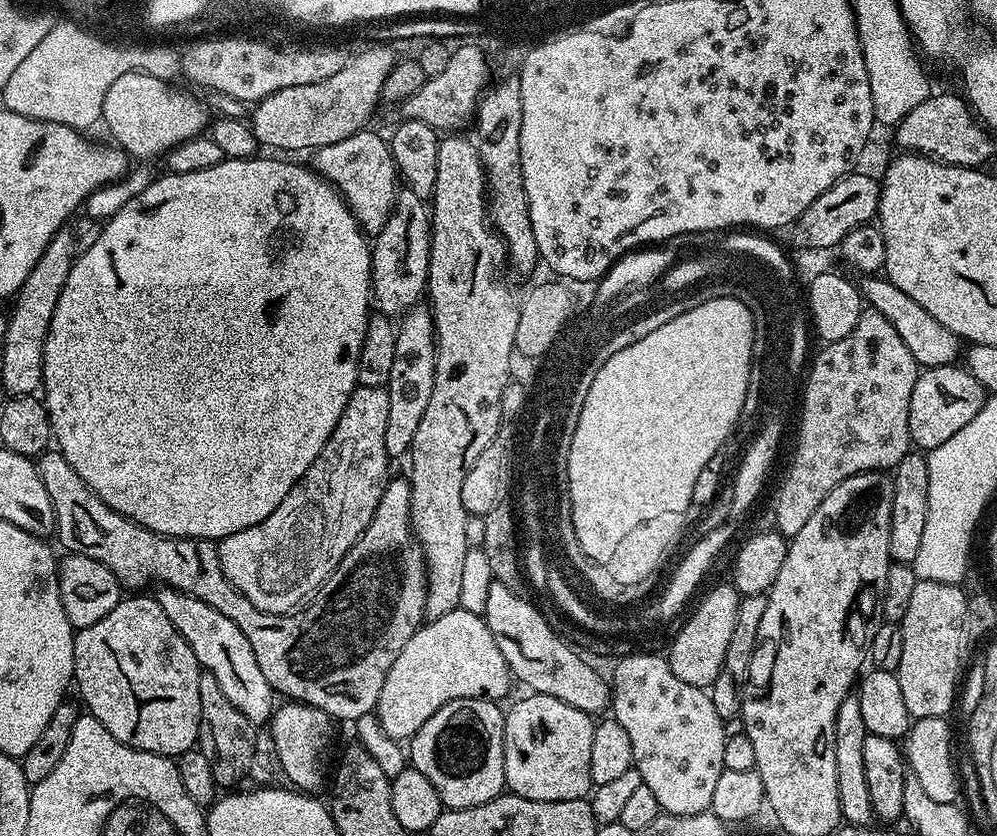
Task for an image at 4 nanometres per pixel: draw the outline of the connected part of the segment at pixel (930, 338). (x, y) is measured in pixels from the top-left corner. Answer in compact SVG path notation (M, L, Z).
M868 274L863 277L864 281L859 281L861 297L866 301L867 307L871 311L882 314L882 318L886 318L886 322L890 322L890 326L894 326L894 330L898 330L902 342L906 346L906 350L910 350L910 354L914 354L917 365L921 369L937 368L943 364L955 365L956 360L961 359L962 341L950 330L946 330L946 326L942 326L942 322L938 322L931 316L927 310L922 310L922 306L918 306L918 302L914 302L914 298L910 298L910 294L898 290L898 286L894 286L894 282L890 282L883 275Z

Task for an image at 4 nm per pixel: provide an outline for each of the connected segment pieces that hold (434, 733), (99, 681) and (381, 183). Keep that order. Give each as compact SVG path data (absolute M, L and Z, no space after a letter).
M471 696L442 706L410 738L411 767L417 768L438 790L445 809L482 806L505 791L505 709L495 700Z
M148 594L125 595L94 626L79 629L74 635L75 687L80 687L83 707L98 718L118 742L143 752L179 758L183 752L197 747L200 738L200 703L198 678L202 671L194 650L180 631L166 618L159 602Z
M361 130L342 142L322 146L311 153L311 167L319 172L348 203L348 209L365 233L375 234L388 220L398 191L398 173L387 139L376 132Z

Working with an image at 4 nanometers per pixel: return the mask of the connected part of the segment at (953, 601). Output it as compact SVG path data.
M917 580L914 586L910 606L906 606L906 614L903 620L899 621L902 630L902 662L898 662L895 670L909 717L921 720L949 715L948 704L952 702L953 684L959 682L965 675L964 667L968 664L968 647L971 646L972 636L974 636L974 630L967 622L967 602L970 596L968 592L964 593L964 590L959 584L926 582L925 580Z

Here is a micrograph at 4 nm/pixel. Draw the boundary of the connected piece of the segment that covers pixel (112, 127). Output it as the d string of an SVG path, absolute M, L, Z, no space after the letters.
M138 72L123 74L111 83L102 103L102 124L129 157L152 160L155 156L167 155L169 149L193 140L209 127L210 112L205 101L175 86L162 78Z

